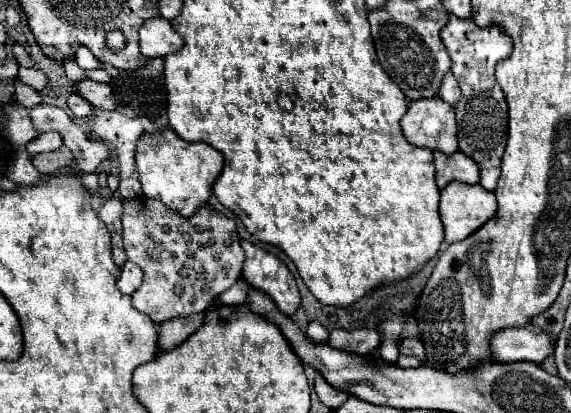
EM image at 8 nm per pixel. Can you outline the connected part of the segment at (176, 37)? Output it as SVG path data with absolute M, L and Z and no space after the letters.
M160 16L142 24L140 50L144 56L148 58L168 56L170 52L178 52L182 46L184 46L184 40L166 18Z

